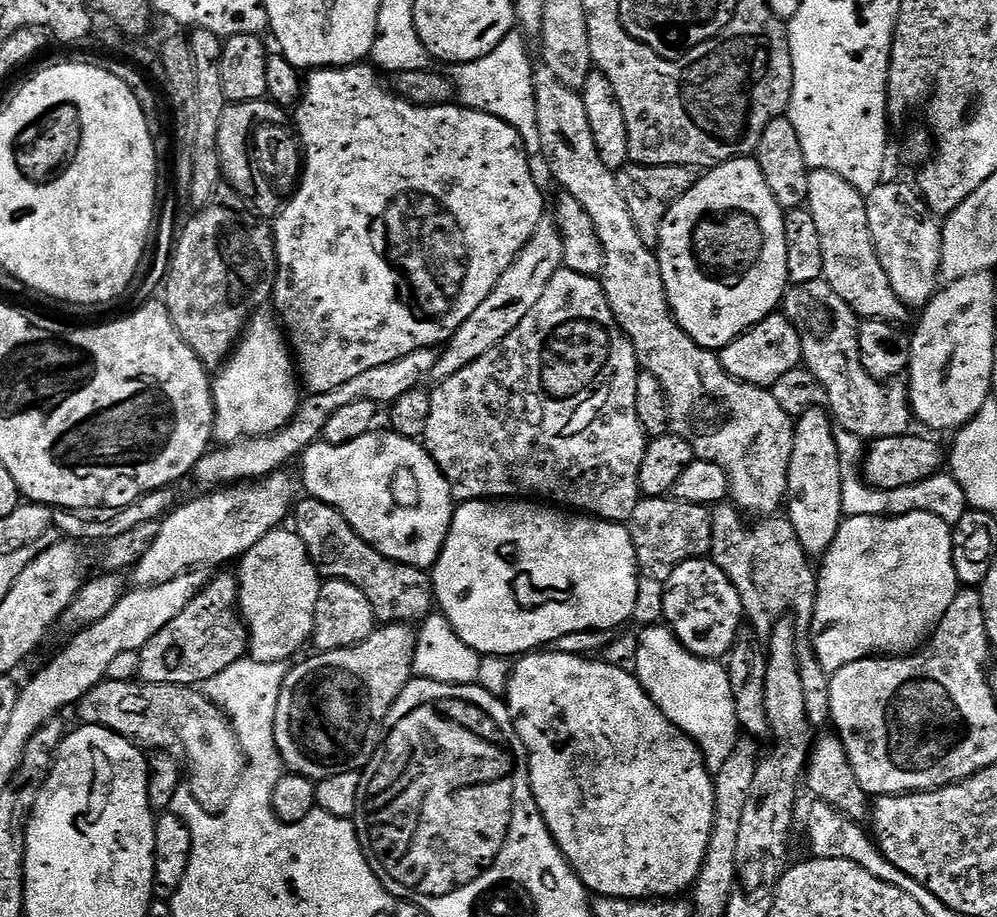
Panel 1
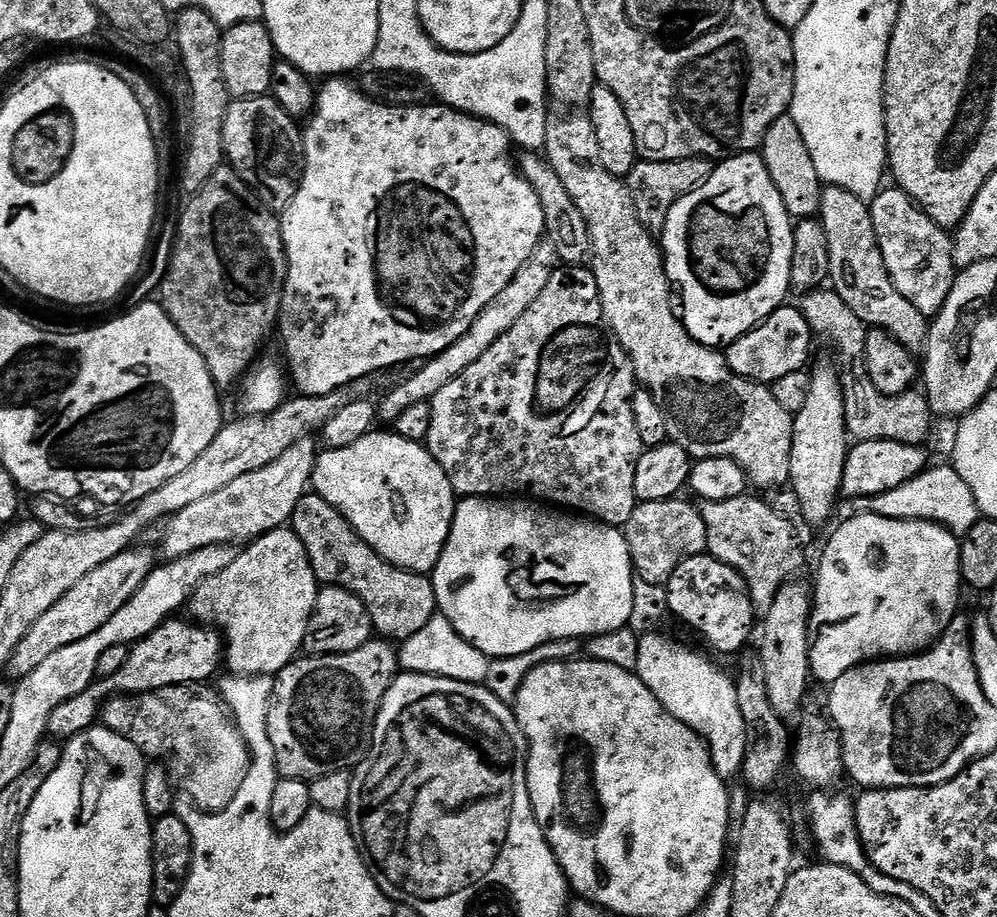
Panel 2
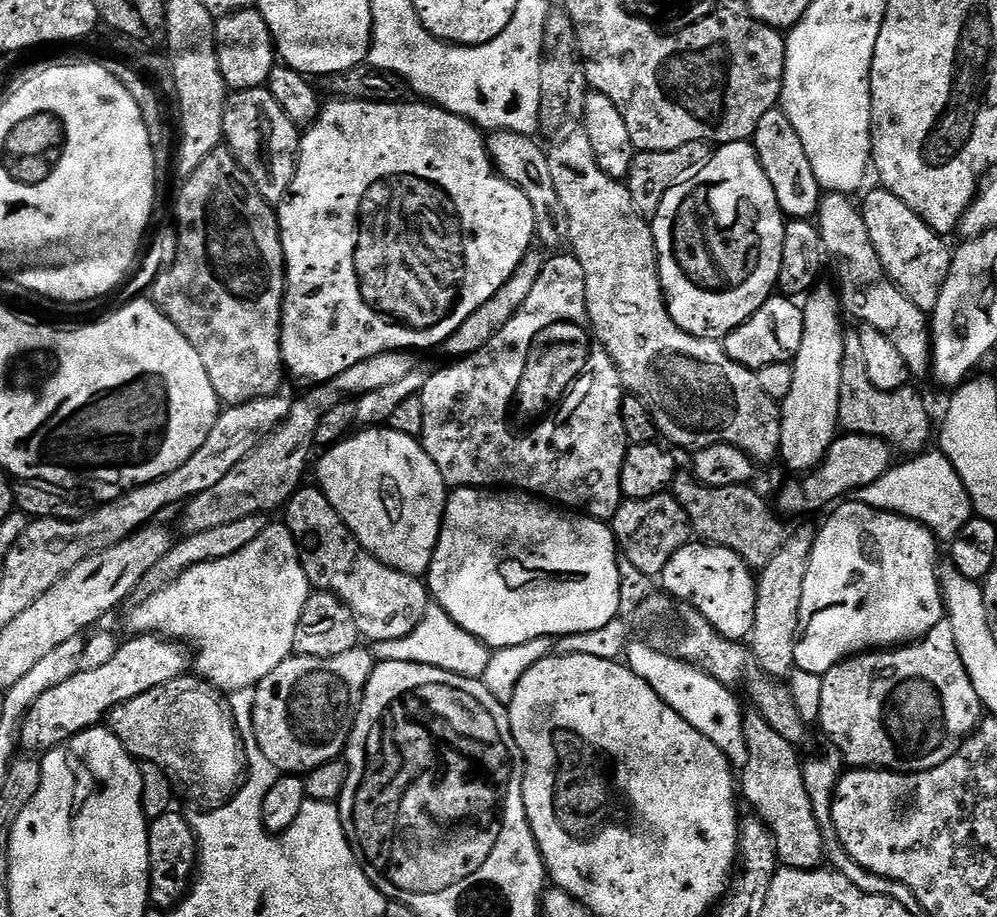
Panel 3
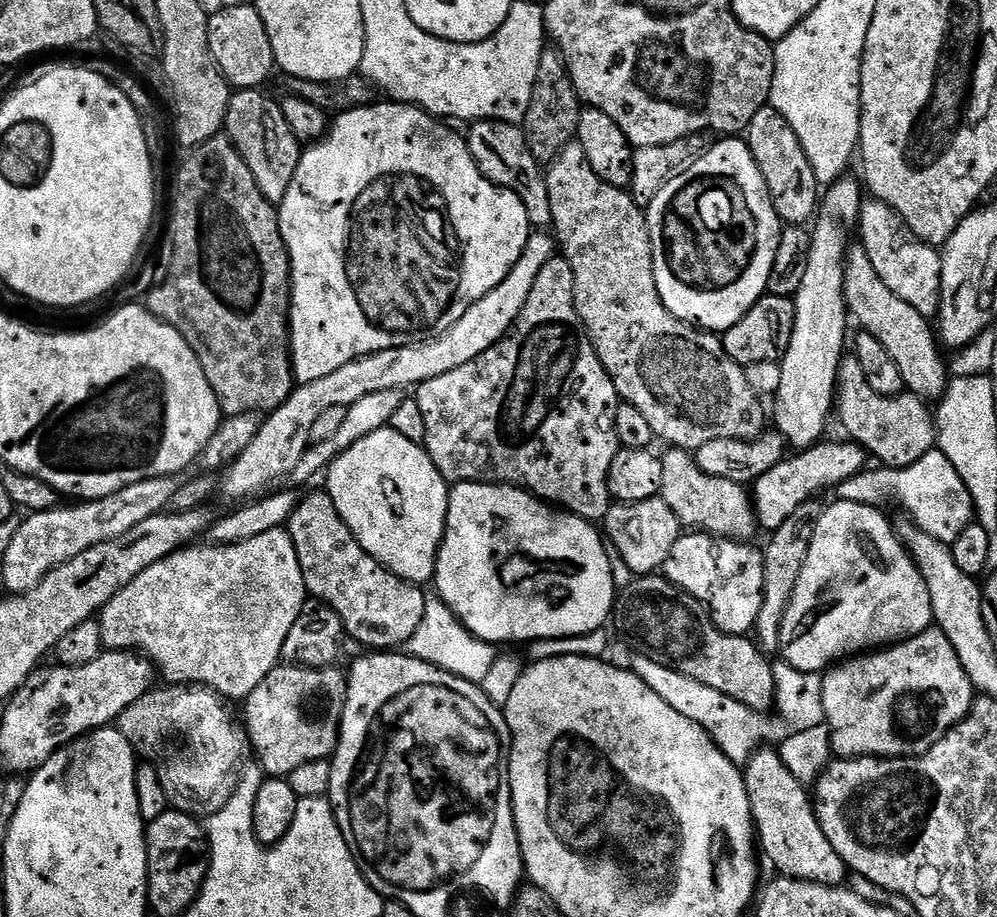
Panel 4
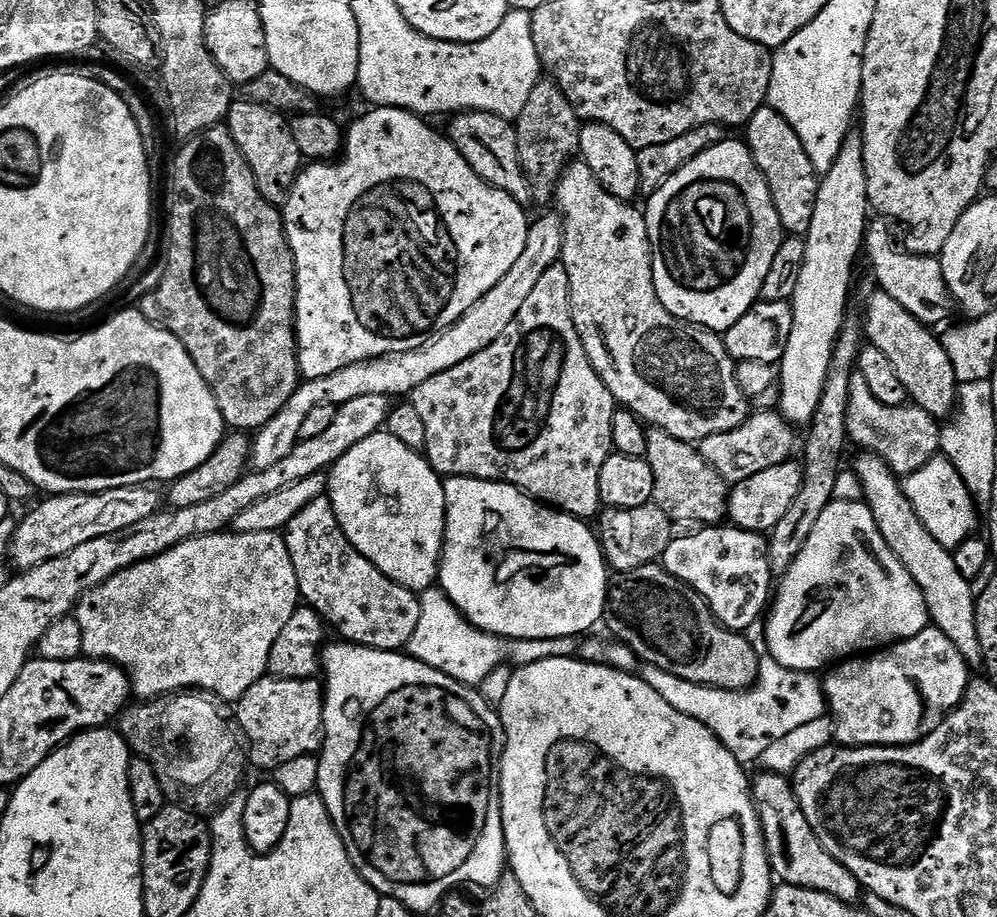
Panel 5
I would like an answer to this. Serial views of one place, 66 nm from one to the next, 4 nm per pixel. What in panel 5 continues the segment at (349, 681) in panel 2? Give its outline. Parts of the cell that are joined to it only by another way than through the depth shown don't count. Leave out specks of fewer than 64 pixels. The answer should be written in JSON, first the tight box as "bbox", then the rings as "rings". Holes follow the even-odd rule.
{"bbox":[234,674,324,770],"rings":[[[266,674],[235,705],[234,720],[247,747],[250,760],[260,768],[275,770],[294,758],[319,753],[324,746],[324,689],[319,679],[279,680]]]}

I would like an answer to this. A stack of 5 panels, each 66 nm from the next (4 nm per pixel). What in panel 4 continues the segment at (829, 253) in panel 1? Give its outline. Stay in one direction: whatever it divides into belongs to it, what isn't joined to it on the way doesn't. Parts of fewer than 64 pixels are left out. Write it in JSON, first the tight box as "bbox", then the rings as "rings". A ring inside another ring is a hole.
{"bbox":[844,246,950,402],"rings":[[[863,246],[849,247],[844,265],[844,301],[848,304],[851,319],[861,325],[863,331],[874,334],[890,358],[898,365],[898,371],[902,374],[902,382],[905,389],[911,395],[920,397],[925,402],[939,401],[940,397],[948,391],[950,375],[944,365],[944,356],[940,353],[941,341],[937,333],[930,325],[929,317],[918,314],[910,302],[902,302],[878,273],[874,266],[870,266],[870,258]]]}

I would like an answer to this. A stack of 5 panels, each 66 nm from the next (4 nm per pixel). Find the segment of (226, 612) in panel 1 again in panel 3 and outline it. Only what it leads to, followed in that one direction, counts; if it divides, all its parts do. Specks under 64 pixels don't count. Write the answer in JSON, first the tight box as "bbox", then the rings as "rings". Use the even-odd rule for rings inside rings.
{"bbox":[19,634,189,750],"rings":[[[136,634],[128,639],[132,640],[124,640],[105,665],[77,670],[66,682],[58,682],[58,686],[34,701],[24,718],[19,743],[39,750],[54,748],[79,732],[97,727],[116,705],[138,698],[138,694],[146,694],[154,686],[177,680],[189,671],[189,657],[184,657],[185,649],[177,641],[155,634]]]}

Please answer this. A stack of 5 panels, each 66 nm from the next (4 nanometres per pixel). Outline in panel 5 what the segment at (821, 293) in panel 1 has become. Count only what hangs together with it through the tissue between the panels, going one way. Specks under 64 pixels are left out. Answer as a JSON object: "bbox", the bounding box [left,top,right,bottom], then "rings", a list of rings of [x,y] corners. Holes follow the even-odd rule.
{"bbox":[848,374,940,478],"rings":[[[859,374],[853,375],[848,400],[848,435],[851,443],[861,444],[865,453],[882,457],[897,477],[903,478],[922,470],[922,466],[938,455],[940,429],[937,417],[926,414],[926,410],[908,404],[886,406],[886,402],[878,402],[864,379]]]}

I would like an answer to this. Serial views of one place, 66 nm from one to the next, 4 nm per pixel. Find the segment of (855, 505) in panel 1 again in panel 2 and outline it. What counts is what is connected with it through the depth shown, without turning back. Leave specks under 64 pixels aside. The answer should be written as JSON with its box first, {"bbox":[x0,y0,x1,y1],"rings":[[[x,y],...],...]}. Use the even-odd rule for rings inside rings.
{"bbox":[868,466,981,534],"rings":[[[929,466],[902,486],[884,492],[880,496],[871,497],[868,506],[879,516],[889,516],[899,520],[932,520],[949,532],[957,534],[968,532],[970,526],[974,526],[977,520],[981,519],[978,506],[974,502],[974,494],[970,494],[970,486],[962,482],[956,469],[951,466],[945,468]]]}

